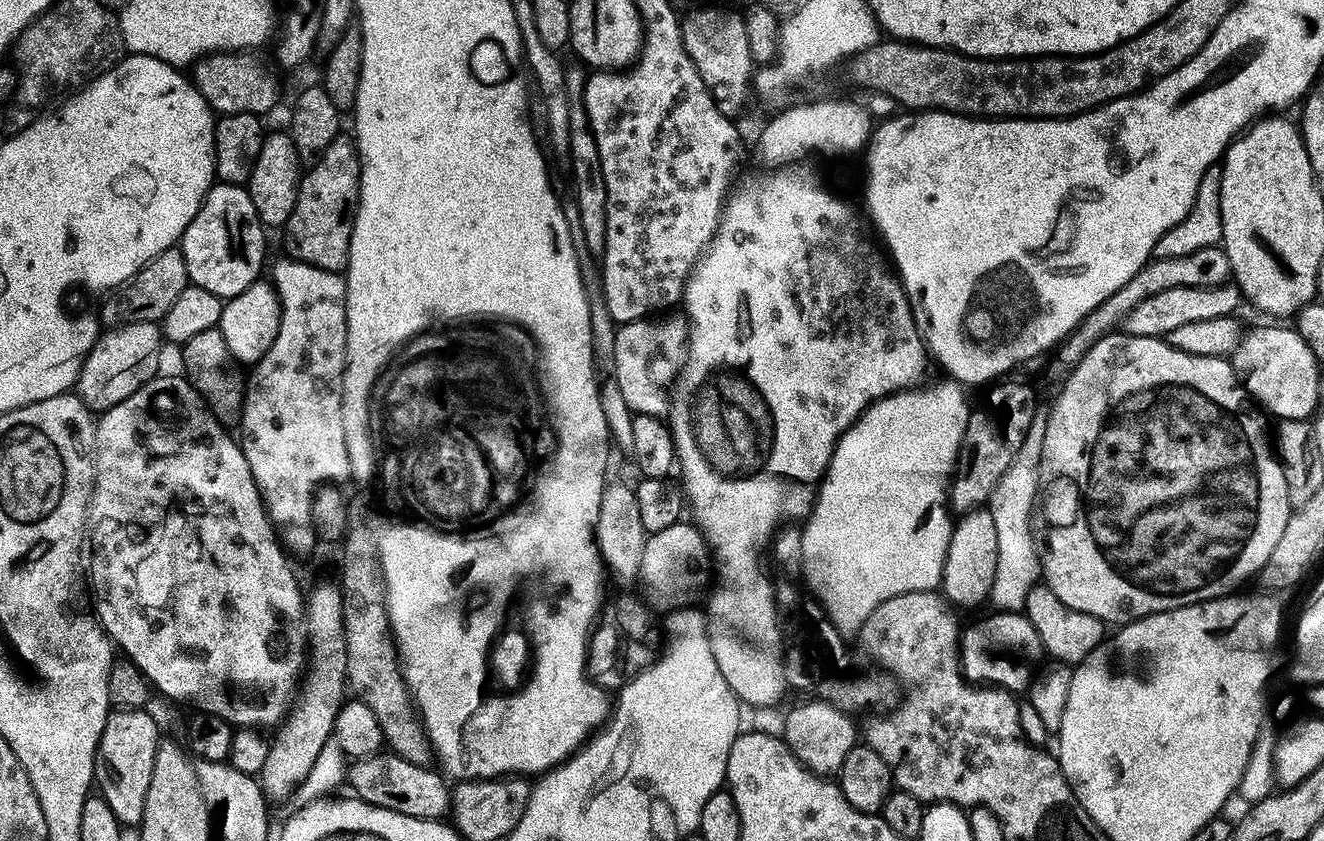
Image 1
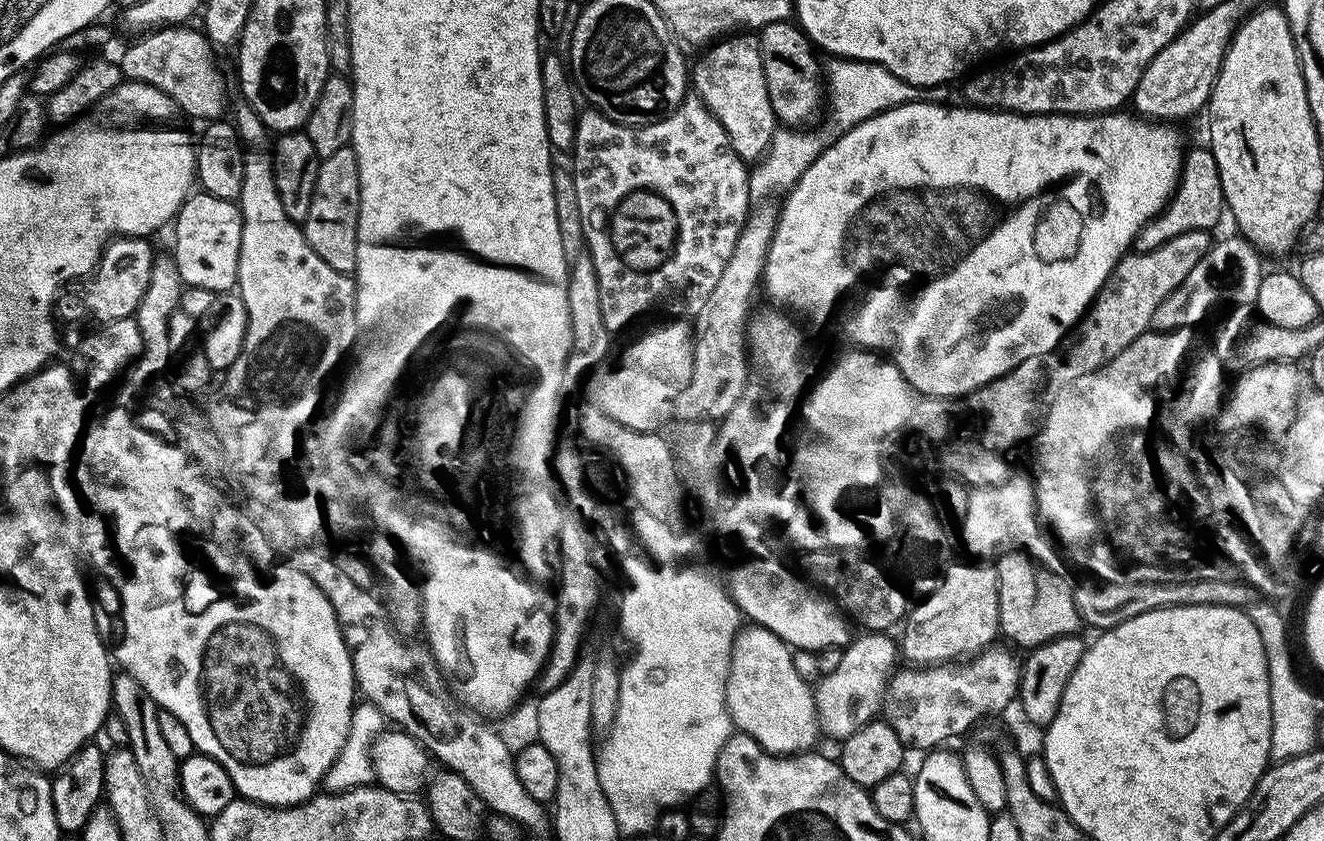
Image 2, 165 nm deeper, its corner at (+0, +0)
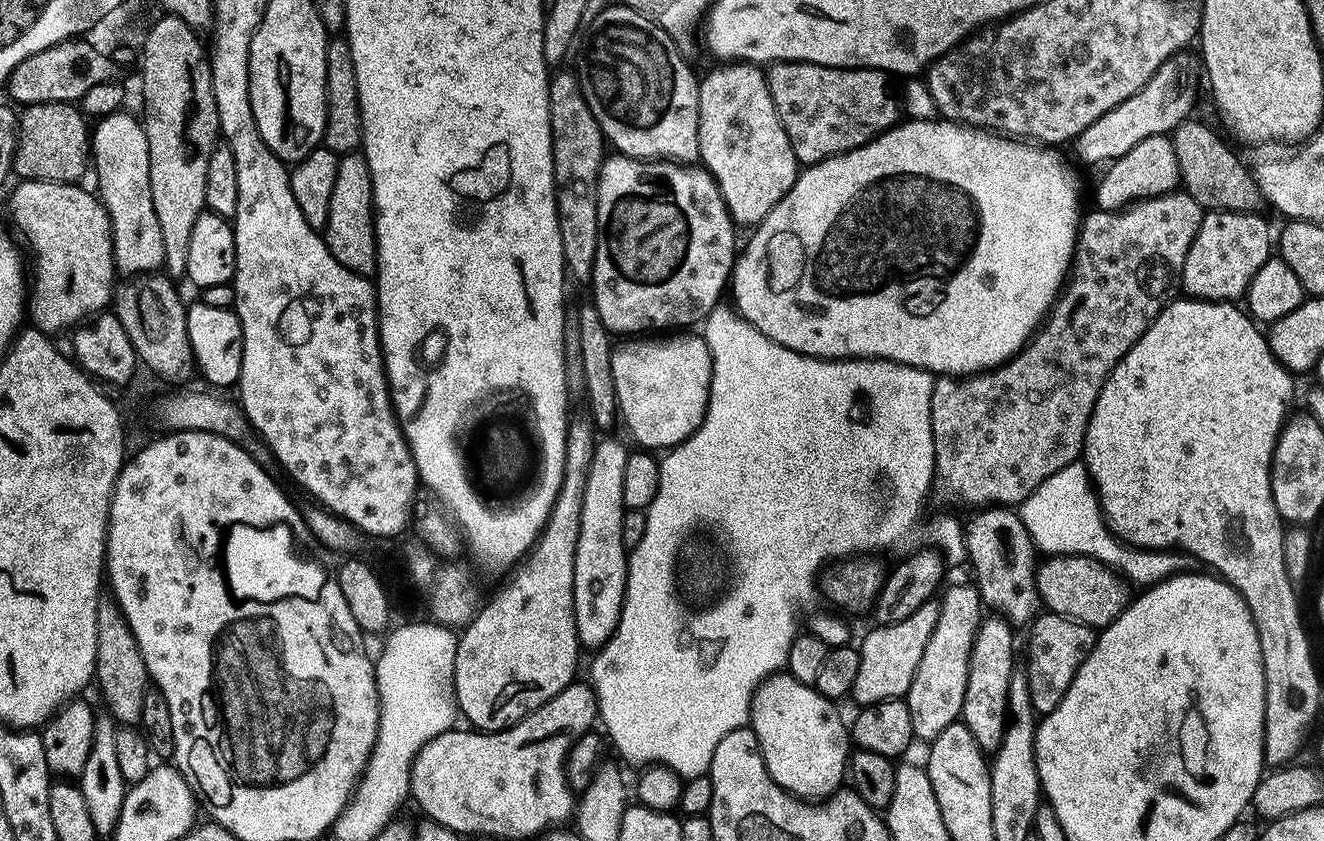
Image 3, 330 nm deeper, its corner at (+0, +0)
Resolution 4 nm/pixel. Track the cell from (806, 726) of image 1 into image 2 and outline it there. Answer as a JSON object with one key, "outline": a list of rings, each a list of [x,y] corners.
{"outline":[[[860,634],[860,636],[851,641],[839,653],[840,661],[836,664],[833,672],[825,671],[821,675],[814,688],[816,697],[816,719],[820,722],[821,733],[825,737],[833,736],[836,742],[846,741],[860,727],[875,721],[881,715],[884,707],[884,695],[888,689],[888,681],[892,679],[892,673],[897,667],[896,656],[898,660],[898,644],[891,640],[888,634]]]}

